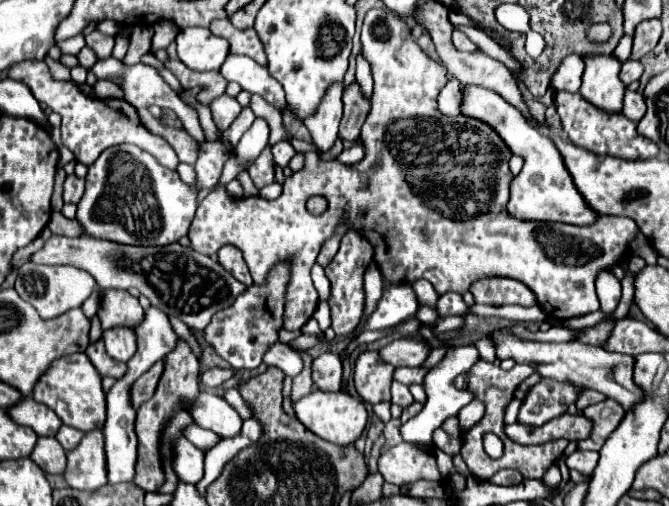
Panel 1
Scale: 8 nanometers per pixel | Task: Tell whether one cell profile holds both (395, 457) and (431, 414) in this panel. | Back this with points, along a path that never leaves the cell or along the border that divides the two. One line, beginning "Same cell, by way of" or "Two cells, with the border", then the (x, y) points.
Two cells, with the border (382, 454), (390, 450), (390, 448), (398, 446), (398, 444), (401, 444), (402, 442), (417, 443), (423, 446)

